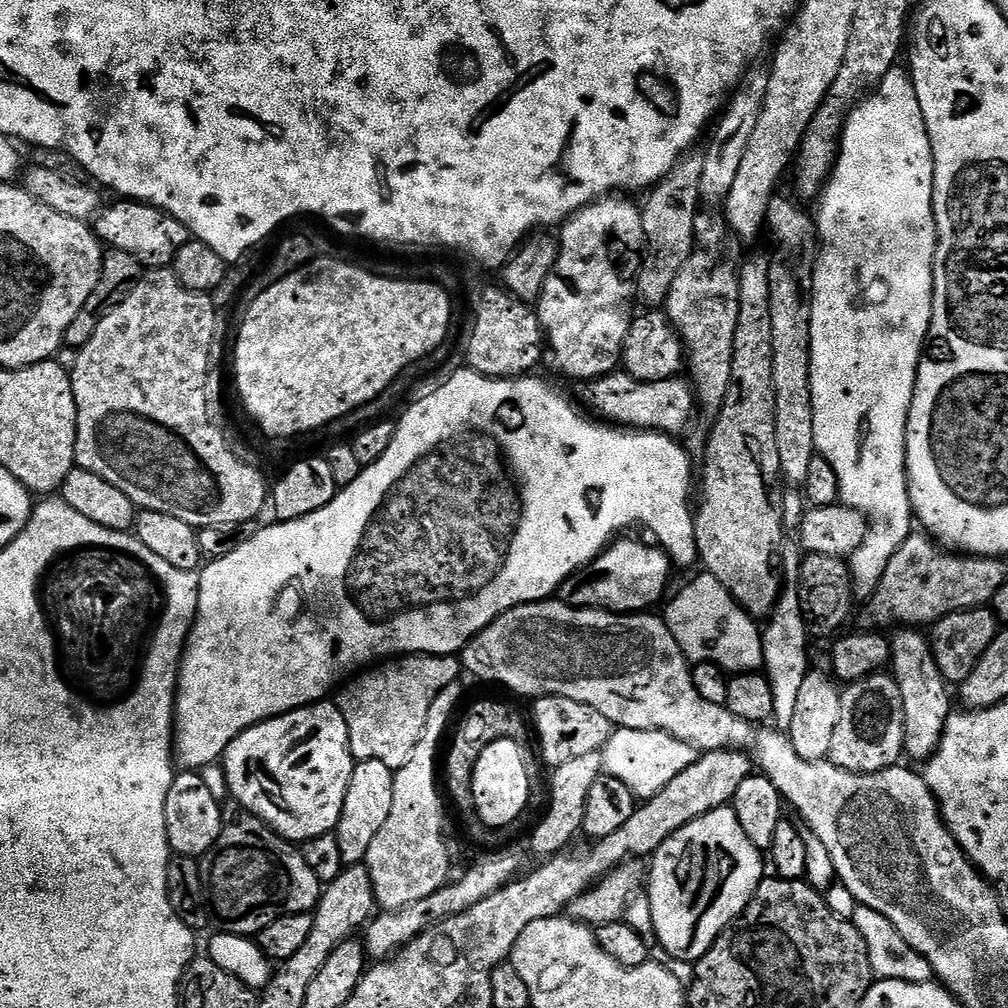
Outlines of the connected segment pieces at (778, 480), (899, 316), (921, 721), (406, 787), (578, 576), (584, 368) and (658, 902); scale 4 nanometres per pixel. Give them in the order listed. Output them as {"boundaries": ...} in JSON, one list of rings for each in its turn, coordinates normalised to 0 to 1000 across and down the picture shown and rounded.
{"boundaries":[[[[763,253],[756,256],[748,256],[744,264],[733,267],[734,290],[732,321],[728,327],[728,356],[725,360],[725,377],[722,380],[720,395],[713,409],[709,410],[710,422],[702,433],[702,453],[698,456],[698,485],[694,488],[694,504],[689,505],[688,515],[690,518],[690,551],[693,559],[698,559],[697,566],[706,571],[715,579],[721,587],[727,591],[731,599],[747,613],[761,612],[768,603],[775,587],[775,549],[776,541],[779,539],[780,523],[777,512],[777,492],[780,485],[779,477],[775,473],[772,452],[772,439],[769,434],[769,413],[771,407],[770,392],[767,387],[767,323],[764,311],[764,280],[763,270],[766,257]]],[[[896,66],[884,67],[868,90],[860,97],[854,98],[845,110],[840,112],[837,129],[831,140],[829,161],[825,164],[825,170],[812,195],[812,201],[813,201],[813,207],[808,210],[812,227],[812,253],[810,264],[806,268],[806,358],[804,359],[808,440],[809,447],[816,452],[819,458],[823,458],[823,462],[827,462],[827,470],[831,474],[833,483],[833,496],[840,504],[851,506],[861,515],[862,525],[859,534],[843,553],[846,584],[852,590],[854,587],[857,593],[861,593],[868,587],[875,569],[879,569],[879,562],[883,562],[883,554],[887,554],[891,542],[895,542],[899,533],[906,531],[907,528],[907,509],[901,489],[901,459],[899,458],[901,412],[909,386],[913,354],[917,352],[921,324],[925,318],[925,291],[929,284],[925,275],[925,263],[929,261],[927,157],[921,136],[921,126],[915,117],[909,90],[902,72]]],[[[893,621],[884,628],[885,658],[883,670],[889,674],[895,688],[897,705],[897,750],[900,753],[920,755],[937,727],[937,717],[940,715],[944,694],[940,691],[941,680],[932,667],[925,648],[925,641],[916,626],[905,621]]],[[[455,678],[442,681],[442,685],[431,692],[431,700],[427,700],[421,727],[415,736],[417,746],[411,744],[413,750],[417,750],[417,762],[399,760],[392,763],[391,800],[387,800],[387,812],[383,812],[379,823],[375,823],[371,835],[367,835],[363,854],[372,896],[380,904],[394,905],[411,895],[419,895],[419,891],[427,891],[427,887],[445,876],[448,849],[444,846],[444,833],[440,830],[441,795],[435,777],[435,762],[421,762],[421,758],[435,758],[435,752],[429,748],[429,742],[436,746],[438,742],[433,726],[441,729],[444,713],[456,694],[456,682]]],[[[623,534],[608,535],[587,559],[570,567],[556,582],[555,594],[566,603],[589,603],[612,609],[639,609],[650,604],[647,602],[660,594],[663,570],[669,567],[669,561],[658,544],[619,535]]],[[[604,192],[580,206],[574,206],[560,219],[555,227],[552,263],[542,276],[542,284],[534,299],[542,345],[546,353],[548,349],[548,365],[554,372],[564,373],[570,379],[594,377],[596,373],[606,373],[616,364],[623,324],[629,316],[627,294],[629,298],[633,290],[633,275],[641,243],[636,207],[618,196],[623,197],[615,192]]],[[[726,800],[701,806],[696,812],[677,819],[677,823],[661,831],[655,842],[647,846],[647,866],[644,869],[642,866],[641,869],[643,897],[647,900],[647,921],[655,932],[654,939],[674,952],[695,952],[708,934],[718,926],[719,921],[730,910],[735,909],[745,895],[751,877],[759,868],[754,849],[755,842],[750,841],[744,831],[740,831],[740,823],[736,823],[730,811],[730,803]]]]}

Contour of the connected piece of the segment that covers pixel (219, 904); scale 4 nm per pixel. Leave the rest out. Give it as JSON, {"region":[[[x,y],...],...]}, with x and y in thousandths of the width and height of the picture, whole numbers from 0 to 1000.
{"region":[[[234,798],[222,802],[221,817],[213,840],[196,855],[213,914],[215,911],[224,916],[221,918],[224,918],[225,924],[250,931],[268,919],[268,915],[282,908],[301,908],[313,901],[321,878],[305,858],[301,846],[289,834],[275,828],[265,817]]]}

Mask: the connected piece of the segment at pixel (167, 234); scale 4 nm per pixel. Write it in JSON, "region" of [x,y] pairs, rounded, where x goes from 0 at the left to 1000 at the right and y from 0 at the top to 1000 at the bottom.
{"region":[[[128,198],[115,201],[117,202],[107,206],[105,204],[94,215],[93,229],[100,241],[109,242],[107,244],[114,249],[128,251],[146,267],[161,268],[170,265],[174,261],[177,248],[190,236],[184,222],[148,202]]]}

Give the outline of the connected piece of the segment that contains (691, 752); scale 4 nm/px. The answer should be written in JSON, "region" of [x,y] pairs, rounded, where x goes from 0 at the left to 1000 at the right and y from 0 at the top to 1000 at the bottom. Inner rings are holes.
{"region":[[[611,722],[599,738],[597,749],[599,766],[620,778],[632,792],[653,788],[692,753],[691,743],[665,728],[628,722]]]}

